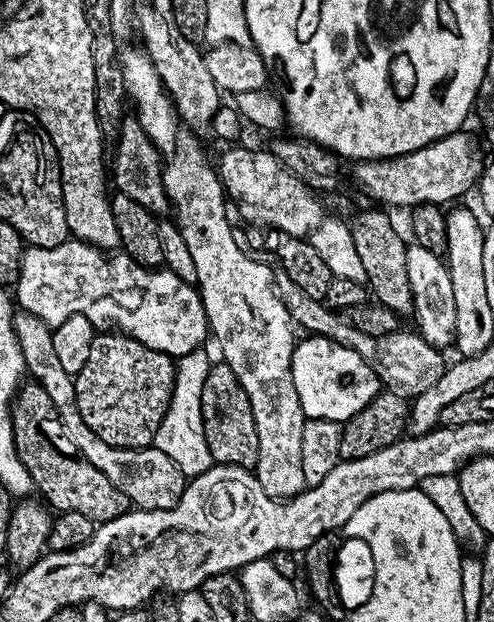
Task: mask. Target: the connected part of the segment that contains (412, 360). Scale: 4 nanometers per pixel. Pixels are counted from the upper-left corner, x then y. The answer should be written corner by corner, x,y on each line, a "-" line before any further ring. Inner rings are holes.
281,271
274,273
274,289
299,330
306,329
302,331
315,337
332,339
332,343
340,343
340,347
356,351
356,355
360,355
360,359
372,367
383,386
403,395
417,395
428,391
428,387
440,379
444,368
443,354
429,345
421,333
399,331
392,335
364,335
364,331
356,331
356,327
352,327
341,312
327,306
325,300
304,295
304,291
300,291
300,287
296,287
296,283
292,283
292,279
288,279
288,275

